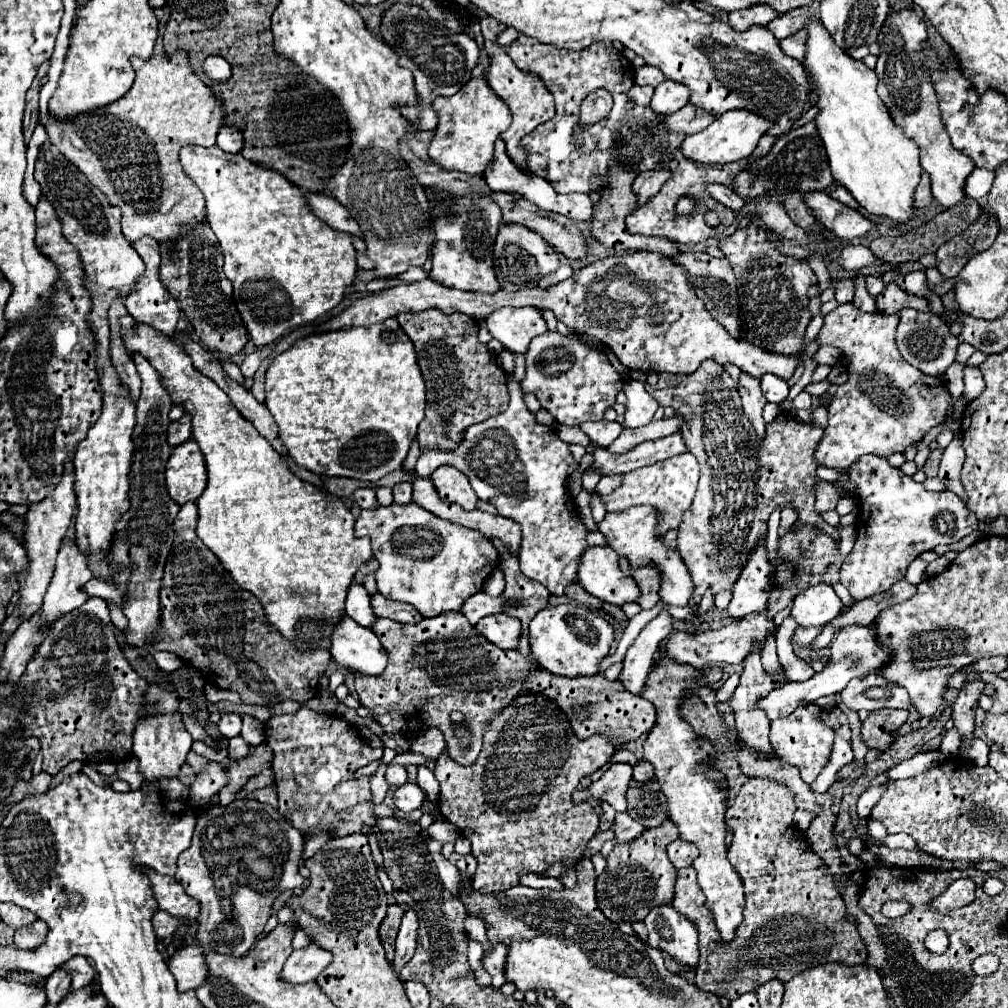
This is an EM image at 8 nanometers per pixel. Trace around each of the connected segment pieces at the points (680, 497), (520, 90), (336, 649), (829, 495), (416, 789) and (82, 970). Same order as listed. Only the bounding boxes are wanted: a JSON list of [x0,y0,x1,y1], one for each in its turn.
[[601,451,699,537],[483,41,555,169],[331,615,387,675],[815,481,839,515],[393,783,423,811],[61,957,95,991]]

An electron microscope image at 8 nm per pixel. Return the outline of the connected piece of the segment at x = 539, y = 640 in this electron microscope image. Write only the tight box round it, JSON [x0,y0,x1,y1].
[529,605,613,677]

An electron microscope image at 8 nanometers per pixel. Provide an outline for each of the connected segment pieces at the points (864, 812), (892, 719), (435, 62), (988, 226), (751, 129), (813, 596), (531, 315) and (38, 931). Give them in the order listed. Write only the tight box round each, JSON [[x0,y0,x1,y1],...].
[[857,781,889,819],[861,709,909,751],[381,3,479,131],[937,213,999,277],[681,111,771,165],[791,585,843,627],[487,307,547,355],[15,921,49,949]]

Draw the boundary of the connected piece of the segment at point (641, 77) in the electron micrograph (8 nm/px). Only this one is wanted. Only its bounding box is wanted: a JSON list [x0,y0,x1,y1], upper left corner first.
[635,65,665,87]

